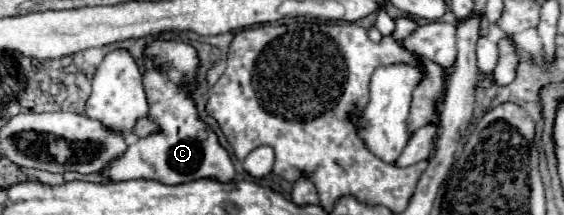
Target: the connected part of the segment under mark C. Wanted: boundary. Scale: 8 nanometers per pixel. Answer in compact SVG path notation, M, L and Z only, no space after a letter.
M153 40L143 50L145 72L143 88L149 102L149 118L159 126L157 132L137 138L125 152L123 158L115 160L103 174L111 180L159 180L163 184L183 184L199 178L213 178L219 182L231 182L235 178L235 168L229 152L221 146L219 136L207 126L193 100L193 90L197 88L199 54L191 44L177 40Z

